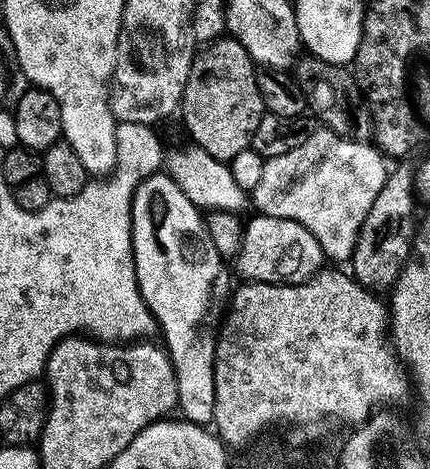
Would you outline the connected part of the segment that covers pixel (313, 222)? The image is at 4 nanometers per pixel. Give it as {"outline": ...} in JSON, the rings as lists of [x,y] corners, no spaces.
{"outline":[[[323,126],[317,129],[308,138],[303,137],[291,152],[267,159],[263,175],[252,191],[252,204],[254,202],[259,213],[303,224],[316,237],[327,259],[349,261],[364,217],[386,182],[388,166],[384,164],[386,160],[382,152],[373,143],[341,137]]]}

